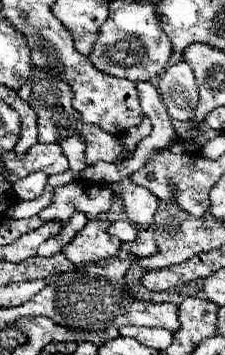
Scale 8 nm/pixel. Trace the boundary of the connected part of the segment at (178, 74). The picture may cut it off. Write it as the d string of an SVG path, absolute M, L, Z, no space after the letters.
M185 61L169 65L159 79L159 95L171 119L191 121L199 99L193 69Z

